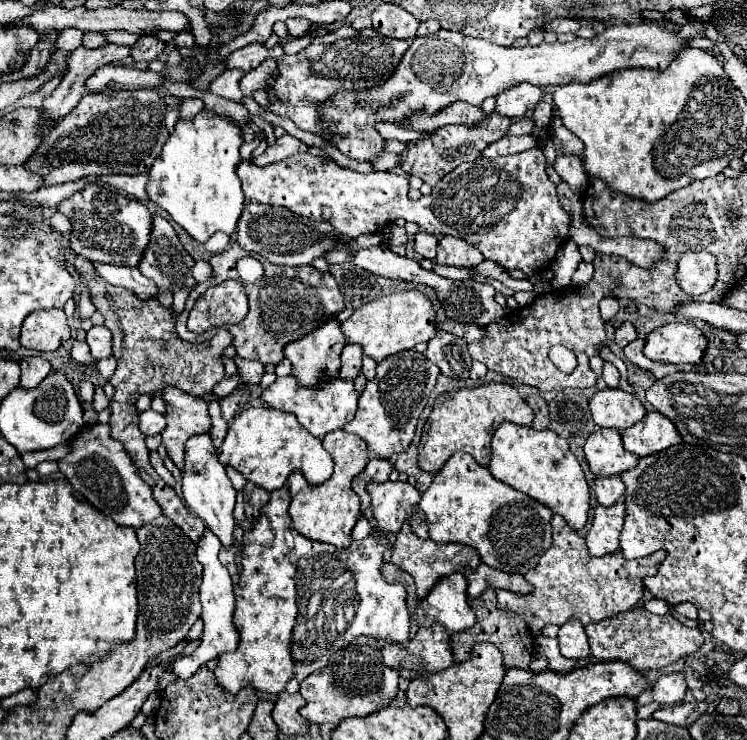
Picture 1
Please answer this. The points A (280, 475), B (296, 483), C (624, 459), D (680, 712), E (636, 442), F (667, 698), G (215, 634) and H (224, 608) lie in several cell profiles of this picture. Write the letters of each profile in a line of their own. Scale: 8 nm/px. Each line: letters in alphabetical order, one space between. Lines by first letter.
A
B
C
D
E
F
G H

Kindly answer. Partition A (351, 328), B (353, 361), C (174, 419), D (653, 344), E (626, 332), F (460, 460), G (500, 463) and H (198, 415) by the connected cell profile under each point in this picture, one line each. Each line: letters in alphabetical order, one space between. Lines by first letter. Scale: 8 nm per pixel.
A
B
C H
D
E
F
G

